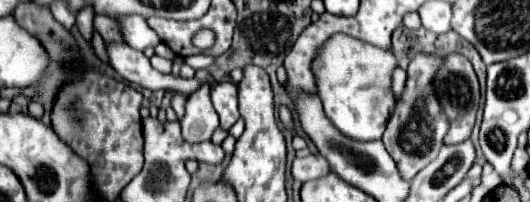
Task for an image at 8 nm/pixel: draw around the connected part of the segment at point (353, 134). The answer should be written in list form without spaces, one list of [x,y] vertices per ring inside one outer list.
[[[333,35],[317,55],[313,73],[317,77],[319,99],[329,121],[353,141],[381,139],[395,105],[391,91],[391,71],[397,67],[391,51],[383,51],[349,35]]]

